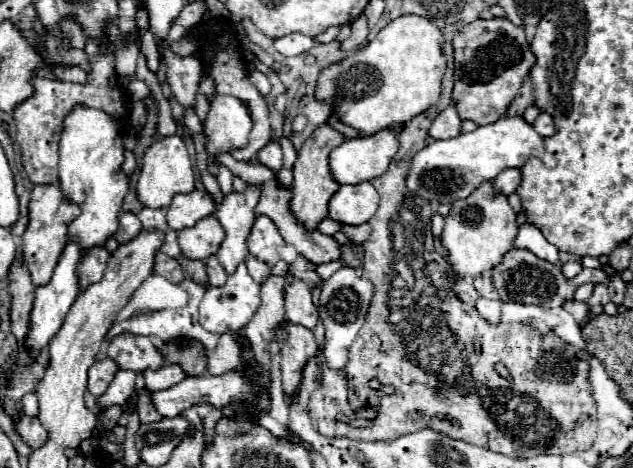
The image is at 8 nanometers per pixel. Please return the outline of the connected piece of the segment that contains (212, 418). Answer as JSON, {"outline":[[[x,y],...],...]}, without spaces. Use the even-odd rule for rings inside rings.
{"outline":[[[214,409],[206,419],[204,419],[204,439],[206,439],[206,447],[212,445],[212,439],[216,437],[216,423],[222,419],[222,411]]]}

